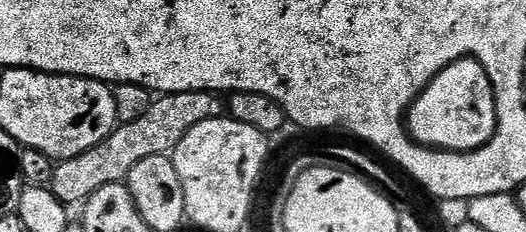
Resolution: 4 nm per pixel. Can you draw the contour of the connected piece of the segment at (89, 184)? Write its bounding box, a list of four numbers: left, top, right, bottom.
[49,91,224,205]

